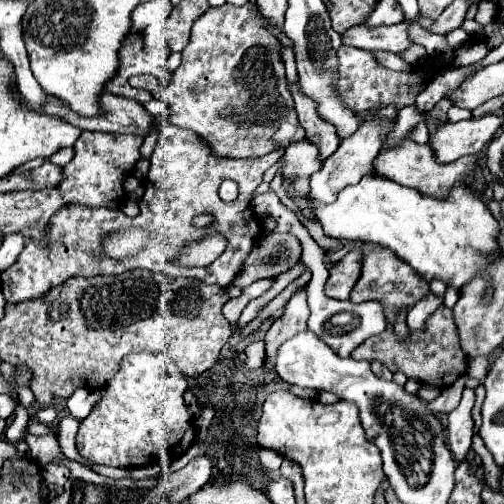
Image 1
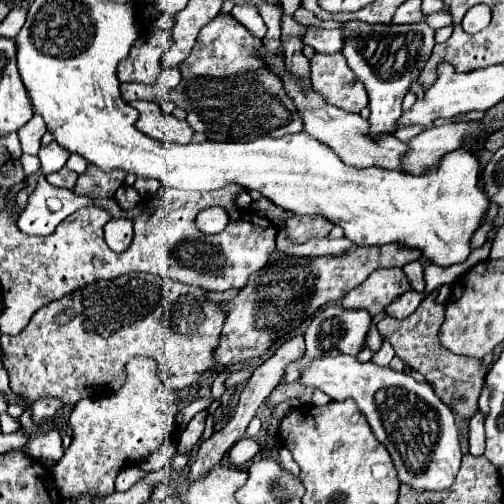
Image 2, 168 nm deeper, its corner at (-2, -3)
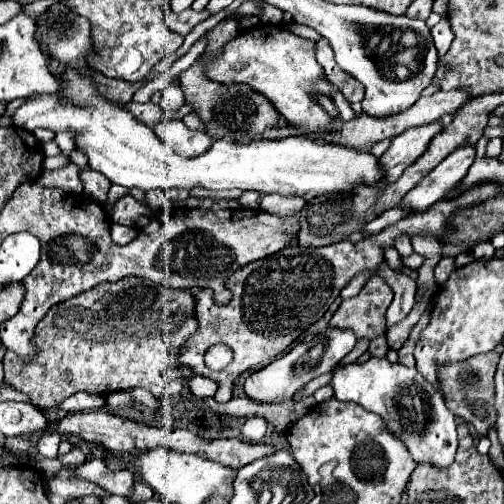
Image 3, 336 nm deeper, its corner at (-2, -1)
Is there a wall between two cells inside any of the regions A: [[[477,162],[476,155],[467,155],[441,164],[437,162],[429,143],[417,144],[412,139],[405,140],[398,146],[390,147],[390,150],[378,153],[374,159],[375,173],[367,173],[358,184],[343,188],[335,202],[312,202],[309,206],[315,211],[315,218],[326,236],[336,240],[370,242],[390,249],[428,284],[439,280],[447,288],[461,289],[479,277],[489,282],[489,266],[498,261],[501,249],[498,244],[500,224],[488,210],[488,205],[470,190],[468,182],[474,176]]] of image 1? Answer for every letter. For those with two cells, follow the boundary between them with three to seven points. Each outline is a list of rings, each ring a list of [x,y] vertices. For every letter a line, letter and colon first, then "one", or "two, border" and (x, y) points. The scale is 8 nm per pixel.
A: two, border (375, 173), (413, 187), (424, 195), (438, 198), (445, 198), (457, 184), (468, 185)

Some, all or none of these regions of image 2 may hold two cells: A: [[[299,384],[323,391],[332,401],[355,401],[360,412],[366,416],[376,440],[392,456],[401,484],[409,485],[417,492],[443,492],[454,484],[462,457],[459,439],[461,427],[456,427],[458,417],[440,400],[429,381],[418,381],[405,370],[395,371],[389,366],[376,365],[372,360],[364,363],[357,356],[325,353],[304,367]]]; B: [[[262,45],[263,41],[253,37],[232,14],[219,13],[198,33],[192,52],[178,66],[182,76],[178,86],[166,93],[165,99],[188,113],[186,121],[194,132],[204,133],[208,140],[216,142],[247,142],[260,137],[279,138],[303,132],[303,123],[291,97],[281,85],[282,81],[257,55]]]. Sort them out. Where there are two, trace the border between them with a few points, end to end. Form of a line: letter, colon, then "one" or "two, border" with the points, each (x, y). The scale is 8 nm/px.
A: one
B: one

